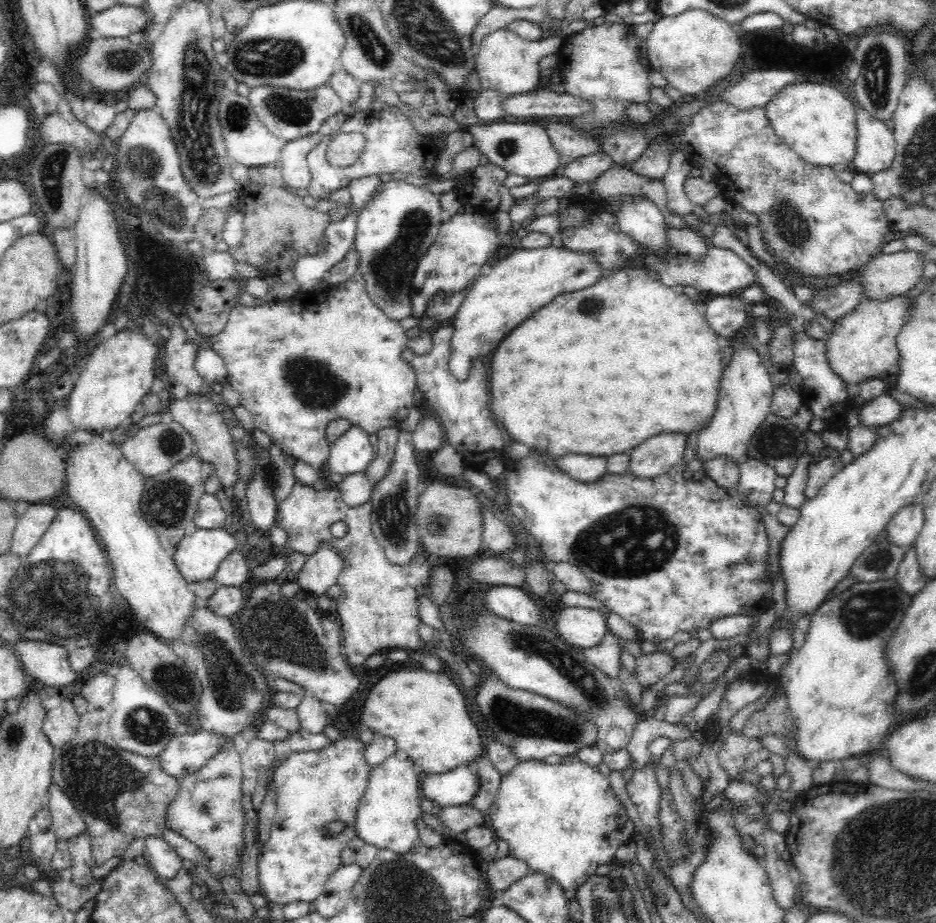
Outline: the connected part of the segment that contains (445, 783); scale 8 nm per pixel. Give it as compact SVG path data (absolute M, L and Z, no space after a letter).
M478 765L456 766L442 774L429 773L421 785L422 796L444 808L470 805L478 790Z

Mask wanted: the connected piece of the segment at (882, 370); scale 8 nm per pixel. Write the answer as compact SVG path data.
M907 295L884 300L864 299L850 314L837 318L832 334L826 336L828 363L834 373L840 375L846 384L879 378L889 382L890 387L896 387L901 357L895 340L902 326L910 319L912 302L914 299Z

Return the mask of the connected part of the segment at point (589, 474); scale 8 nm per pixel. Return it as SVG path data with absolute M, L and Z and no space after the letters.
M566 454L556 460L557 467L580 482L596 481L606 472L606 458L602 456L584 456L584 454Z

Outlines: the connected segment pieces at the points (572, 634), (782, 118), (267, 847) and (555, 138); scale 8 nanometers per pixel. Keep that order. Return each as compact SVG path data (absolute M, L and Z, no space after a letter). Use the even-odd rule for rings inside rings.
M562 608L556 619L560 639L581 649L603 642L608 632L607 614L592 608Z
M790 84L770 99L764 108L780 141L804 161L836 168L841 164L851 164L854 160L858 139L855 107L834 84Z
M338 738L322 750L288 751L271 769L272 781L276 787L276 812L268 842L261 846L257 862L258 879L261 892L269 902L286 906L288 902L315 902L318 894L323 892L326 881L341 865L340 856L344 848L349 847L350 840L356 838L356 812L370 778L371 766L364 756L366 745L359 738ZM340 820L345 828L337 835L323 832L330 822Z
M564 120L544 124L553 148L561 155L560 168L582 156L601 151L597 140L589 134L582 134Z

